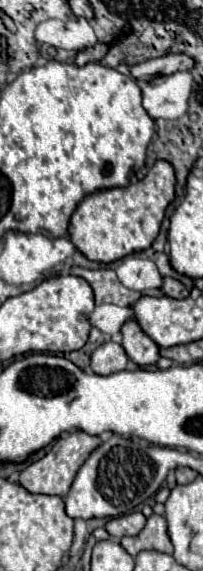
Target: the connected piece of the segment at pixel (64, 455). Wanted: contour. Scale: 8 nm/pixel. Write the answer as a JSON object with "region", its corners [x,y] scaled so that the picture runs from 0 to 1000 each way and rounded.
{"region":[[[355,757],[335,764],[315,764],[305,771],[276,771],[256,788],[187,809],[167,809],[158,816],[138,816],[99,837],[89,837],[89,848],[138,858],[148,865],[236,865],[236,869],[325,869],[345,851],[355,851],[355,841],[384,827],[384,820],[414,813],[414,806],[443,799],[443,792],[463,785],[493,781],[493,767],[483,764],[443,764],[443,760],[414,760],[414,757]]]}

